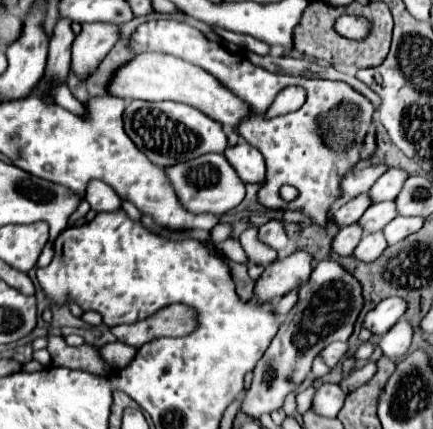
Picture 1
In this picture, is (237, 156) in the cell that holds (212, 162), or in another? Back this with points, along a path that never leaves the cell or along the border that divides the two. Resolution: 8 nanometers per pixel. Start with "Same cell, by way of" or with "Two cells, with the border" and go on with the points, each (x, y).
Two cells, with the border (224, 154), (227, 161), (237, 172), (237, 175), (246, 184)

